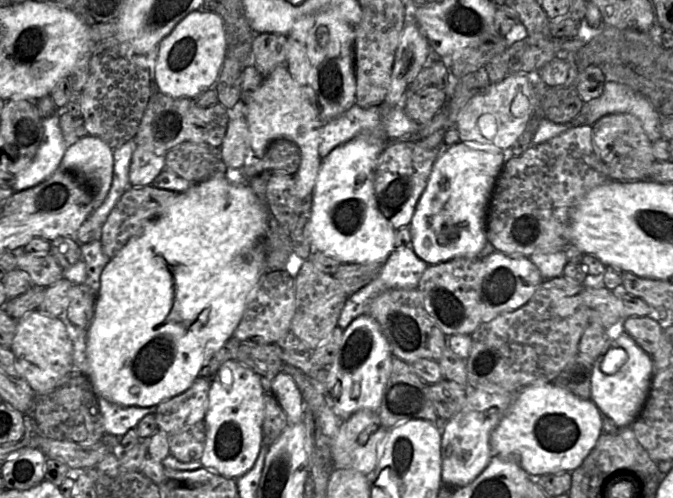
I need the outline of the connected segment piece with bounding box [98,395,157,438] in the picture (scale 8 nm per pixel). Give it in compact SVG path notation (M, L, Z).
M98 395L105 435L121 438L130 429L136 428L147 414L155 414L157 406L121 406Z

